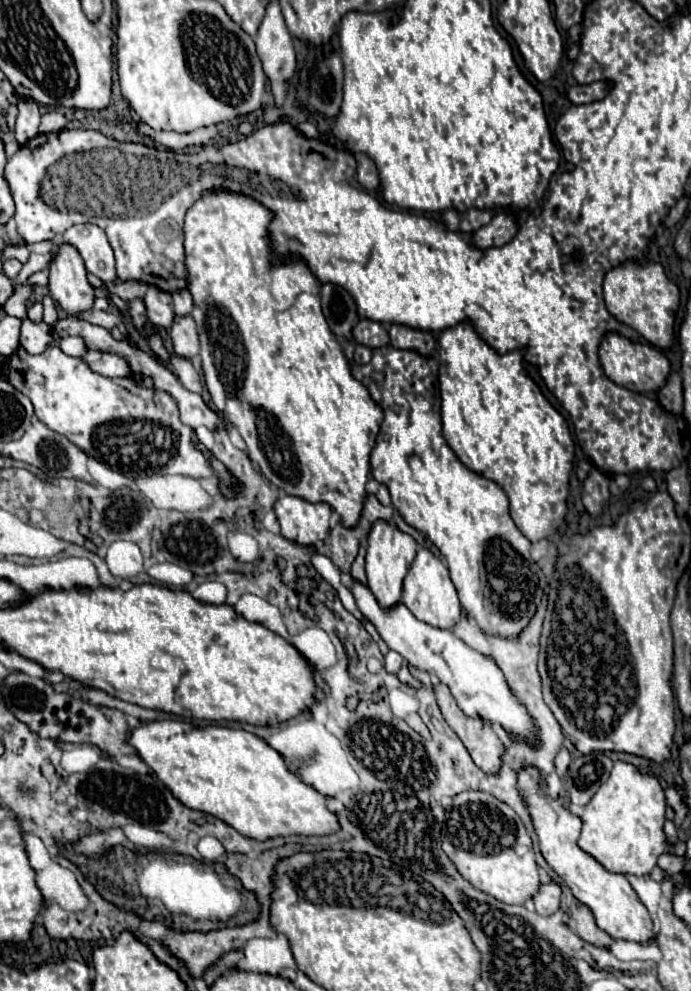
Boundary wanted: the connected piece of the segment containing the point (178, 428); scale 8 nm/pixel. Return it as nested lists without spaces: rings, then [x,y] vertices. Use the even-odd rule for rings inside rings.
[[[18,347],[18,351],[8,357],[4,373],[6,379],[32,401],[34,415],[42,423],[46,423],[52,431],[68,437],[74,445],[84,449],[84,453],[106,463],[114,471],[120,471],[128,477],[142,477],[152,473],[210,477],[214,473],[206,457],[192,443],[192,427],[186,427],[180,421],[174,399],[170,399],[170,395],[162,391],[138,387],[132,377],[122,379],[102,377],[94,373],[80,357],[64,355],[60,347],[50,347],[42,355],[28,355],[22,347]]]

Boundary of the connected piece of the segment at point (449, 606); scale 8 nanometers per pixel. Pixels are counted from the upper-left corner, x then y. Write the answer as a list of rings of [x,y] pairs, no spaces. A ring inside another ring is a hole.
[[[420,549],[406,579],[404,579],[404,589],[402,589],[402,603],[414,613],[416,619],[438,627],[438,629],[452,629],[460,621],[460,601],[456,595],[456,587],[450,581],[448,567],[428,549]]]

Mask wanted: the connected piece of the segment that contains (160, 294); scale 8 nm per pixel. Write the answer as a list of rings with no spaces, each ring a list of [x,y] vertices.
[[[148,287],[148,293],[144,297],[146,305],[146,321],[150,327],[156,329],[170,329],[174,323],[174,303],[172,295],[166,291],[160,291],[158,287]]]

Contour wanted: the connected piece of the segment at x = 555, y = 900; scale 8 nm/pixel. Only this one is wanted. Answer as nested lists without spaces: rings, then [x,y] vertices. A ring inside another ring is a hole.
[[[544,883],[540,885],[538,893],[532,897],[534,907],[540,915],[552,915],[560,907],[560,887],[556,883]]]

